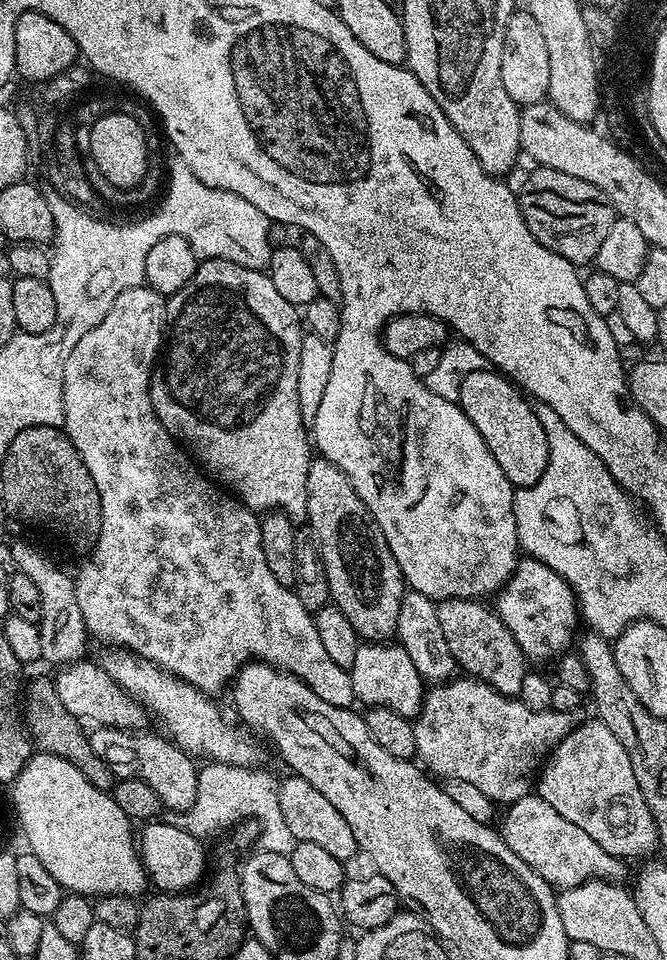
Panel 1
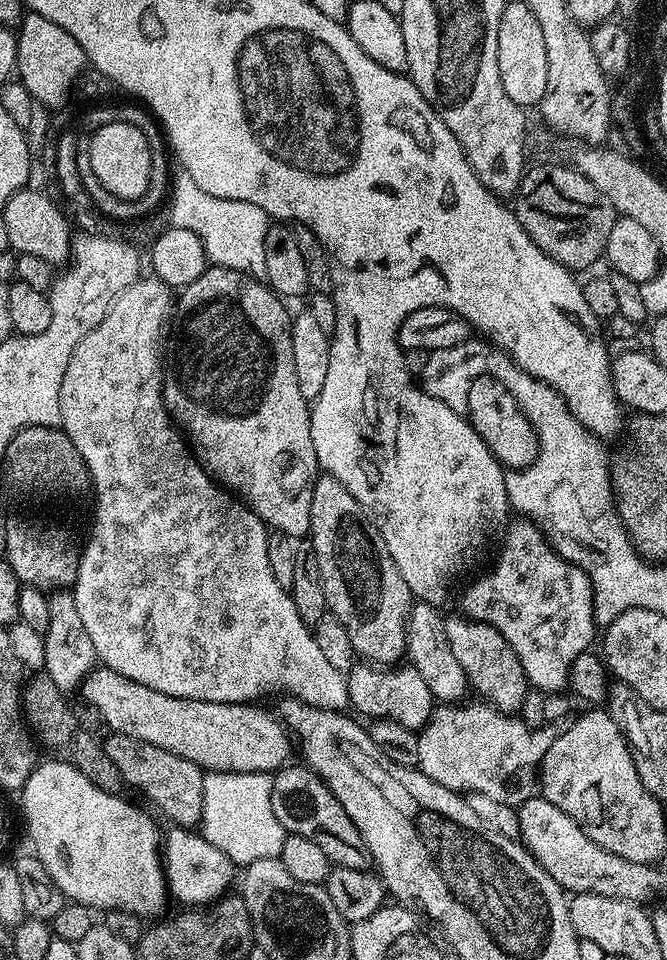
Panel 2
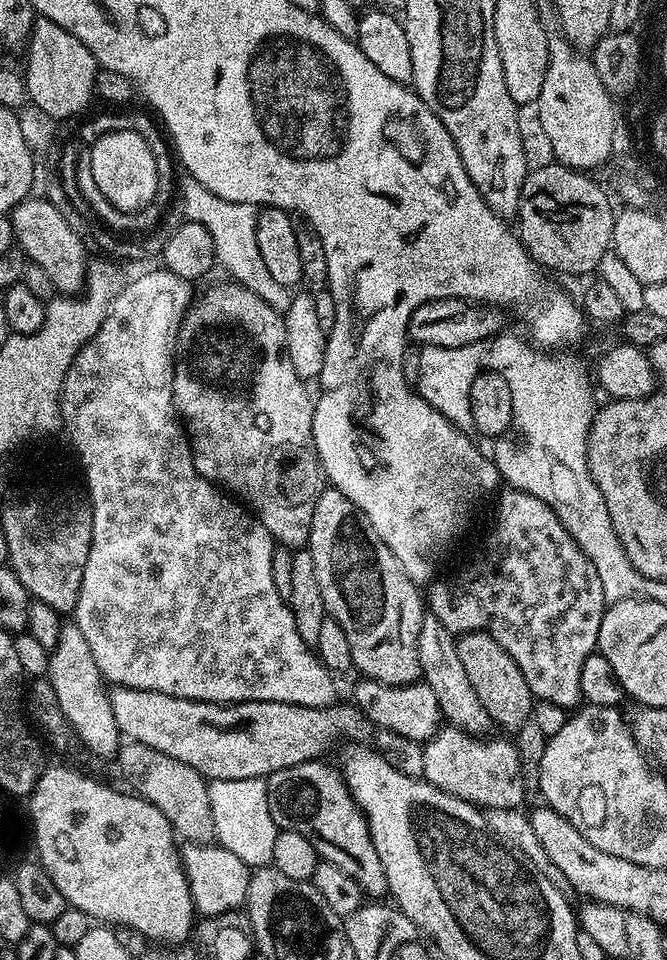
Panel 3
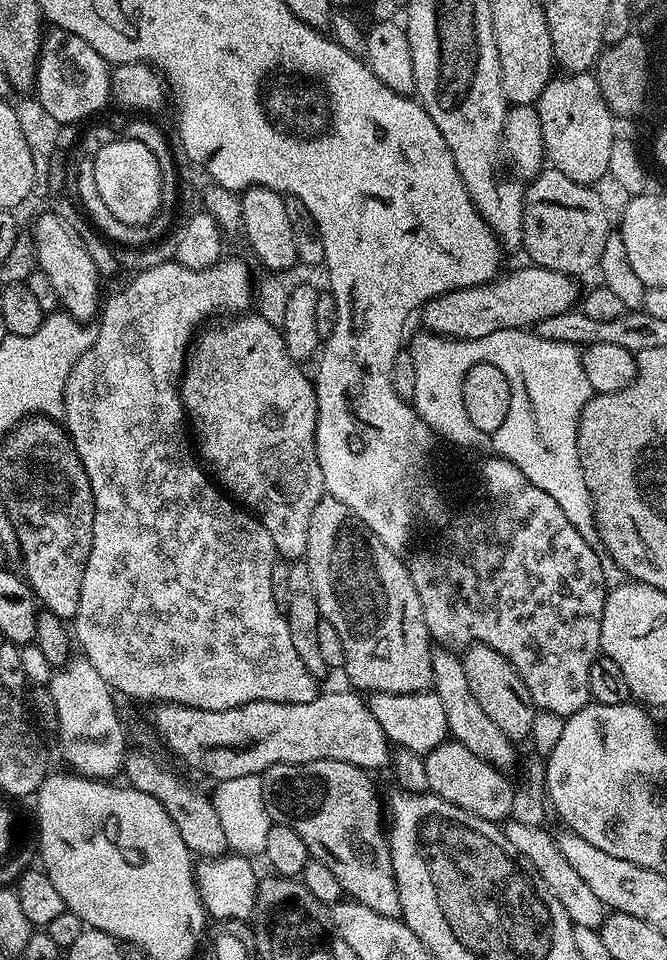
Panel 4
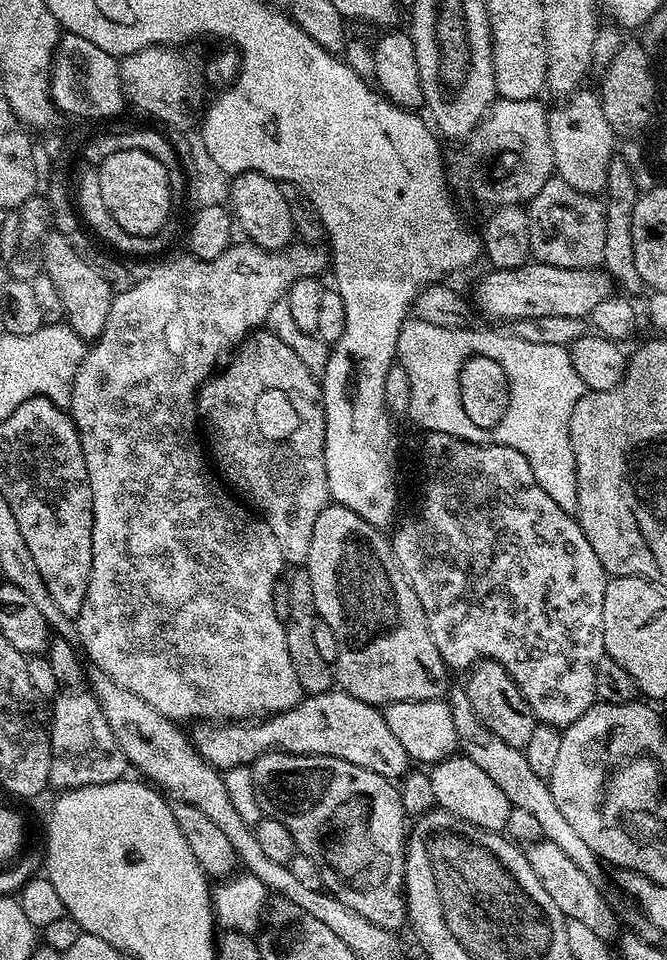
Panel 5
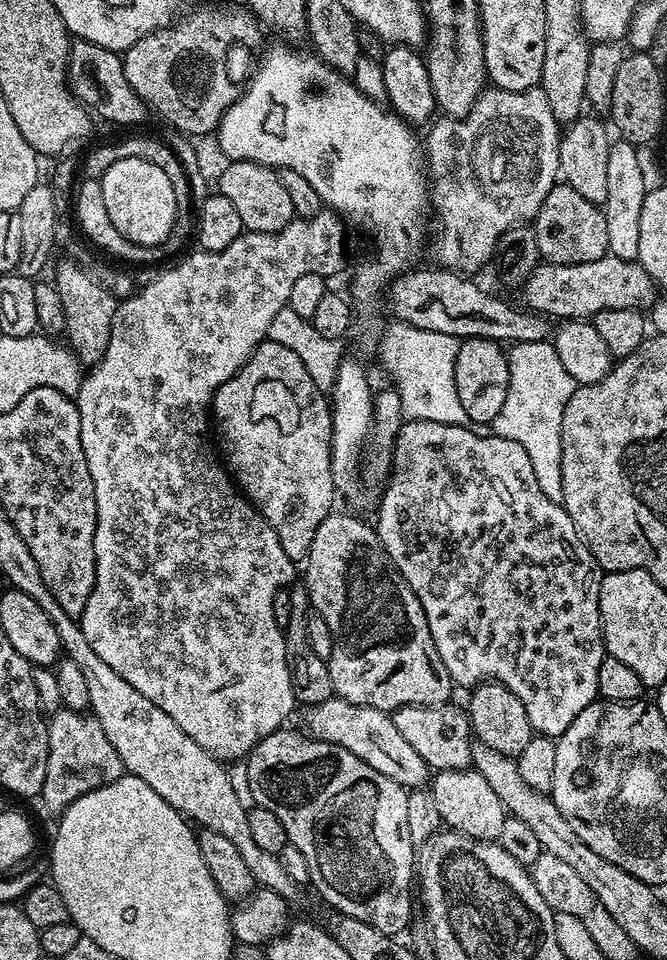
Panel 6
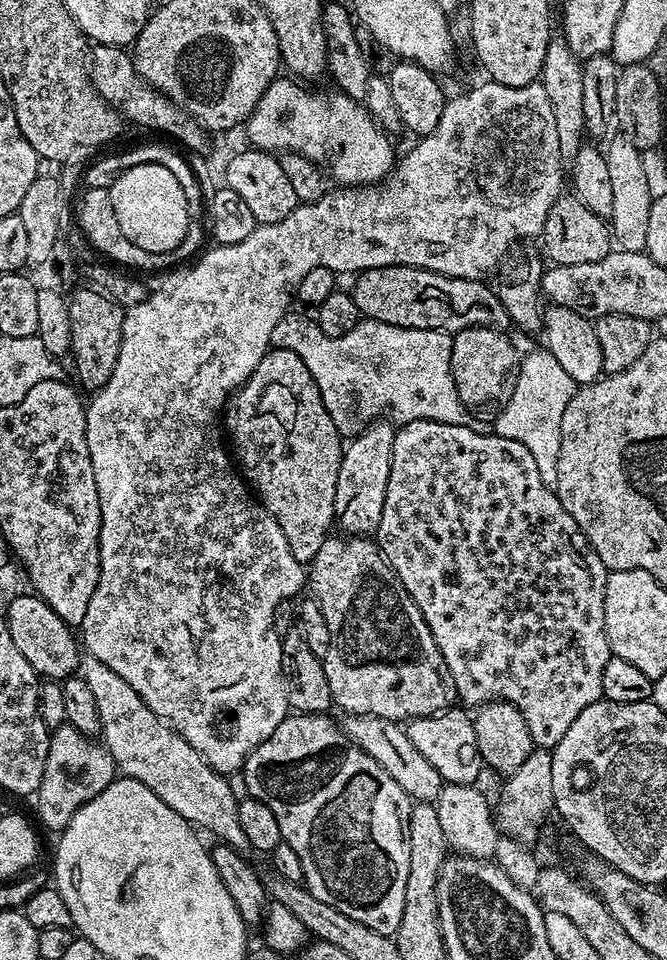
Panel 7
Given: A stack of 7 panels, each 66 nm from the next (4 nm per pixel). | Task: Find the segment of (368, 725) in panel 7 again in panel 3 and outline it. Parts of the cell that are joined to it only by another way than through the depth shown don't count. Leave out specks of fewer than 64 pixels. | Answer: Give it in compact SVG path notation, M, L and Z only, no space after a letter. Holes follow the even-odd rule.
M113 687L108 693L110 700L110 710L114 712L114 722L118 722L118 730L121 737L128 740L137 740L146 746L154 746L154 750L162 750L162 754L170 754L170 758L178 758L178 762L186 762L186 766L194 766L198 774L202 774L204 779L211 782L213 780L237 780L238 778L267 778L283 768L298 766L308 760L320 760L339 740L360 740L364 736L366 721L357 708L351 703L333 702L326 708L307 708L297 704L283 704L282 702L270 702L269 700L247 700L241 704L211 704L201 700L191 700L190 698L174 698L170 694L162 694L158 690L134 690L133 688Z

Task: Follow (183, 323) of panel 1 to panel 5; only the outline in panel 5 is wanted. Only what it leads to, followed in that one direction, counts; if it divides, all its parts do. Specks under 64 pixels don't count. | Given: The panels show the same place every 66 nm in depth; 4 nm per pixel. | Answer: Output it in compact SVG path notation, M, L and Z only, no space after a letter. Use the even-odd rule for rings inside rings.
M257 330L241 342L240 347L233 351L230 359L219 371L209 376L205 384L200 385L196 394L196 410L203 427L205 424L209 434L212 435L213 453L211 452L211 455L214 457L215 467L218 469L219 475L226 481L227 487L234 490L237 497L247 501L259 513L264 523L270 526L274 538L278 538L278 550L282 550L285 565L307 565L310 554L310 538L314 538L314 522L318 522L318 514L322 514L322 510L330 503L326 466L324 465L326 418L324 417L324 393L321 381L313 372L306 370L306 362L302 362L302 358L298 358L298 354L294 354L294 350L290 350L290 346L286 346L286 342L282 342L282 338L278 338L267 330Z

